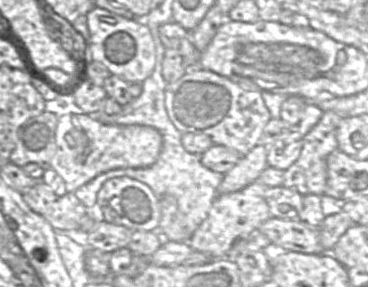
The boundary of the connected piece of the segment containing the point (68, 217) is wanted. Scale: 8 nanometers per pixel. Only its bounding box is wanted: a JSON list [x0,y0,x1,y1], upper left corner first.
[22,181,91,230]

